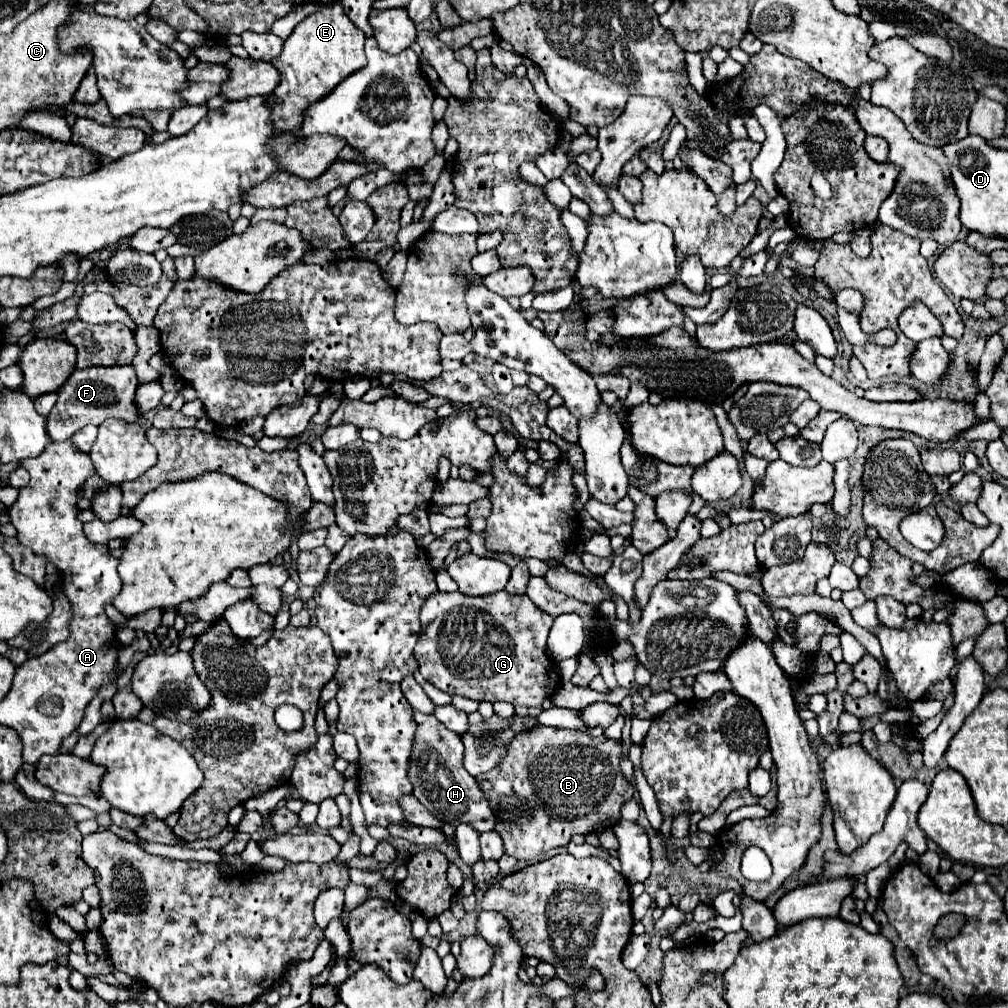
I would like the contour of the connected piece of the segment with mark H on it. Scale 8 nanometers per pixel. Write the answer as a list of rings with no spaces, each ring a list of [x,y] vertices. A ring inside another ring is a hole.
[[[413,709],[413,721],[417,723],[417,731],[407,771],[409,781],[413,785],[413,795],[443,823],[449,825],[469,823],[477,831],[493,831],[495,829],[493,809],[489,807],[489,801],[483,795],[481,787],[477,785],[475,777],[471,777],[461,763],[463,759],[461,737],[449,731],[445,725],[441,725],[435,715],[425,715]]]

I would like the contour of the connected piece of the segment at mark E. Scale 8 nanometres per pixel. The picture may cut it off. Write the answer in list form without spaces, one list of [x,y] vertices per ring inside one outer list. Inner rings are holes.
[[[341,3],[319,5],[319,9],[305,17],[285,41],[285,47],[277,59],[273,59],[273,67],[281,75],[281,83],[275,91],[265,99],[271,109],[271,121],[275,131],[295,131],[303,125],[305,111],[321,101],[337,83],[349,77],[353,71],[365,67],[367,59],[363,53],[365,33],[353,25],[353,21],[345,15]]]

